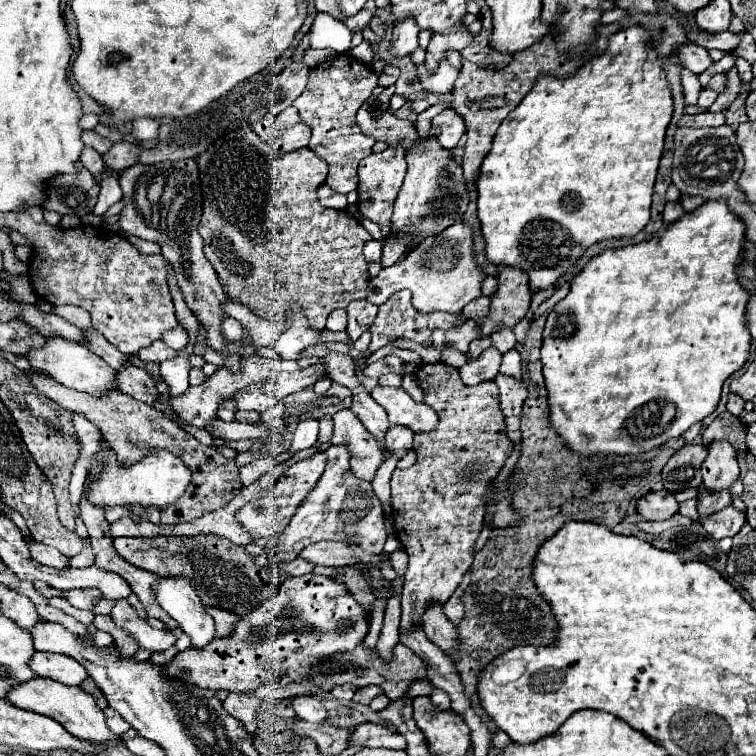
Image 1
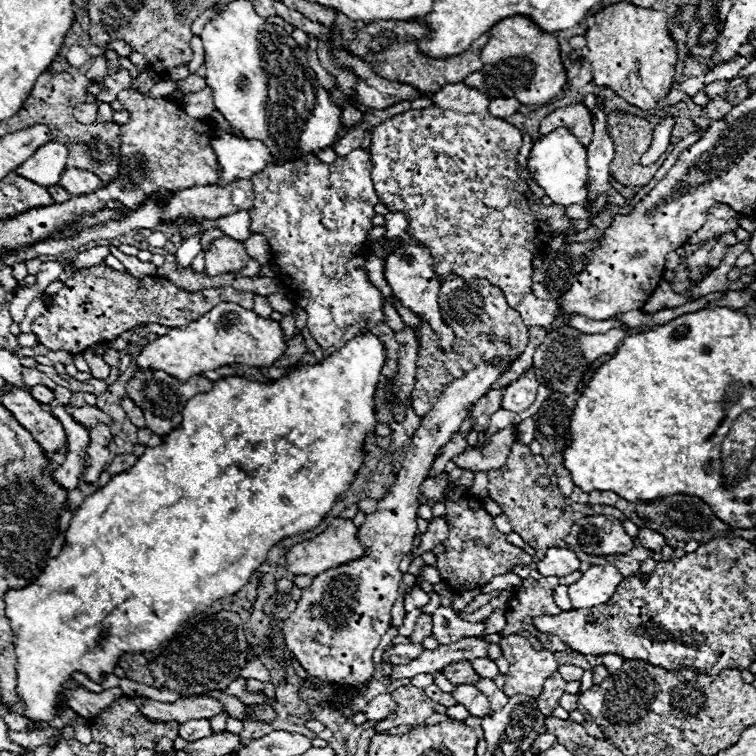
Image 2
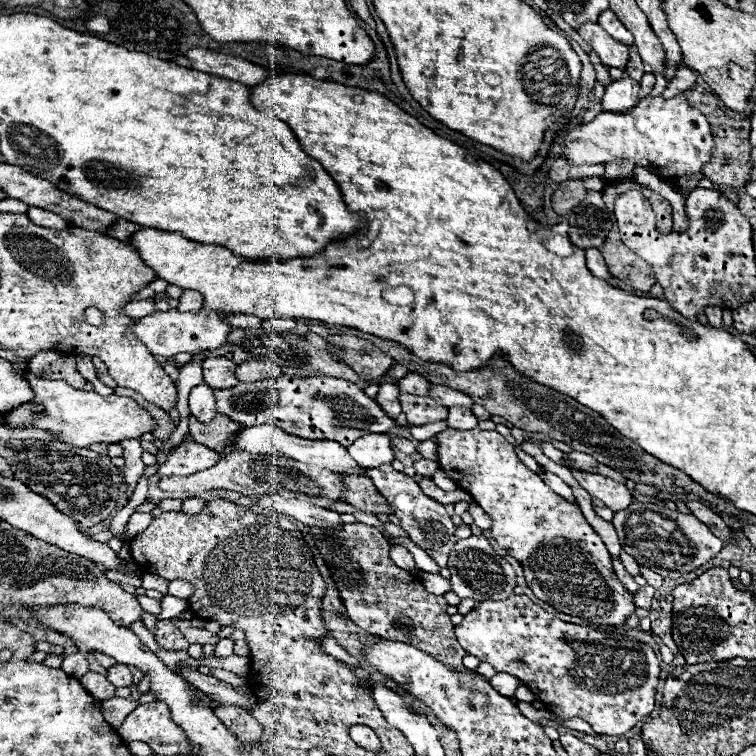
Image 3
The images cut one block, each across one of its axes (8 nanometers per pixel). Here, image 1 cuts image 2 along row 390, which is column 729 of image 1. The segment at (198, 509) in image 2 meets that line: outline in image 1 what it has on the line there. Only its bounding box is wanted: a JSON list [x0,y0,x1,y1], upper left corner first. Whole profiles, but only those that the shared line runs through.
[542,200,752,454]

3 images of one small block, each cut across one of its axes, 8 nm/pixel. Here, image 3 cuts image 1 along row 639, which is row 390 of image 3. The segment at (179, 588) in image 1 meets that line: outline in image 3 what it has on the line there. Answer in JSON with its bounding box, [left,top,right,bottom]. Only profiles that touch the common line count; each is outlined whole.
[190,384,216,422]

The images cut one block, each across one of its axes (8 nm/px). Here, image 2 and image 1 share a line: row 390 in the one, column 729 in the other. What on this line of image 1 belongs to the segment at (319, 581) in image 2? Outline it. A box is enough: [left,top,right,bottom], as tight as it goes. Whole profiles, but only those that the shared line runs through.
[700,440,740,492]

